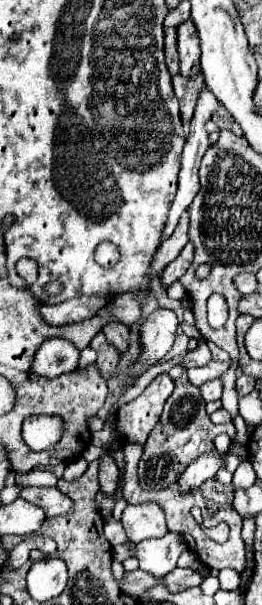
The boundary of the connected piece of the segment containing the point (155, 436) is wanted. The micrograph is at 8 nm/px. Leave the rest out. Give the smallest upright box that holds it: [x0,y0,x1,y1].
[138,375,228,491]

